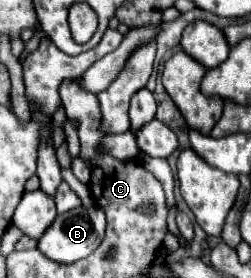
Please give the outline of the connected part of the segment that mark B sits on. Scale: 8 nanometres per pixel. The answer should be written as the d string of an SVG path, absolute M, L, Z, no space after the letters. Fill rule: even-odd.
M98 206L74 208L66 214L56 216L54 224L38 240L38 250L56 262L76 262L90 256L98 248L98 244L104 238L104 228L106 228L106 218Z

